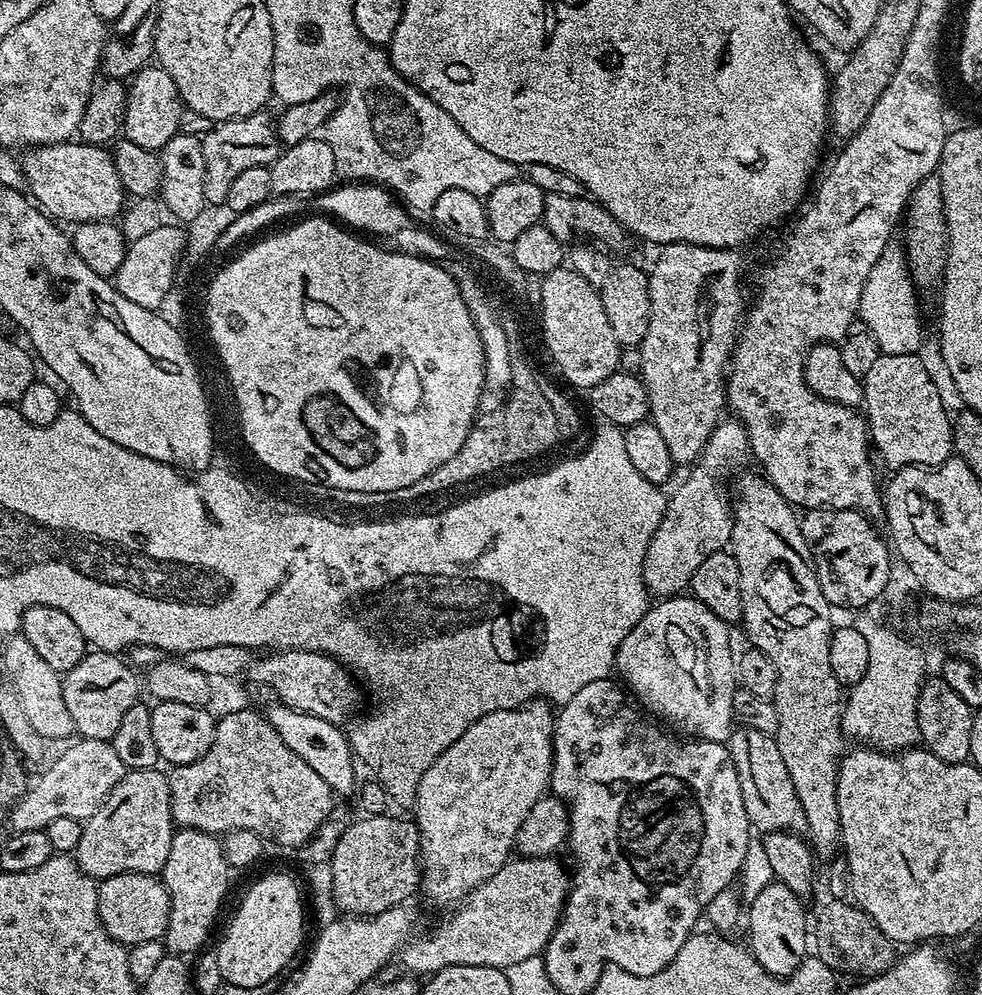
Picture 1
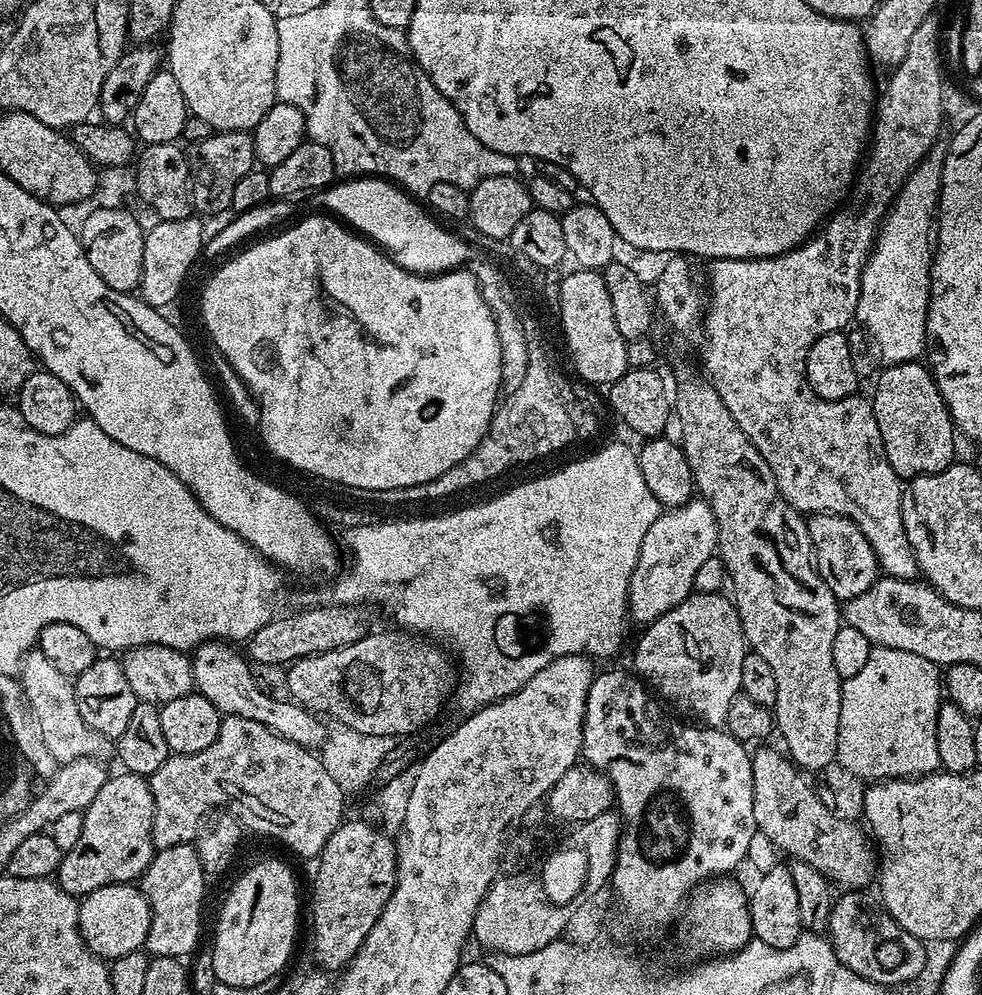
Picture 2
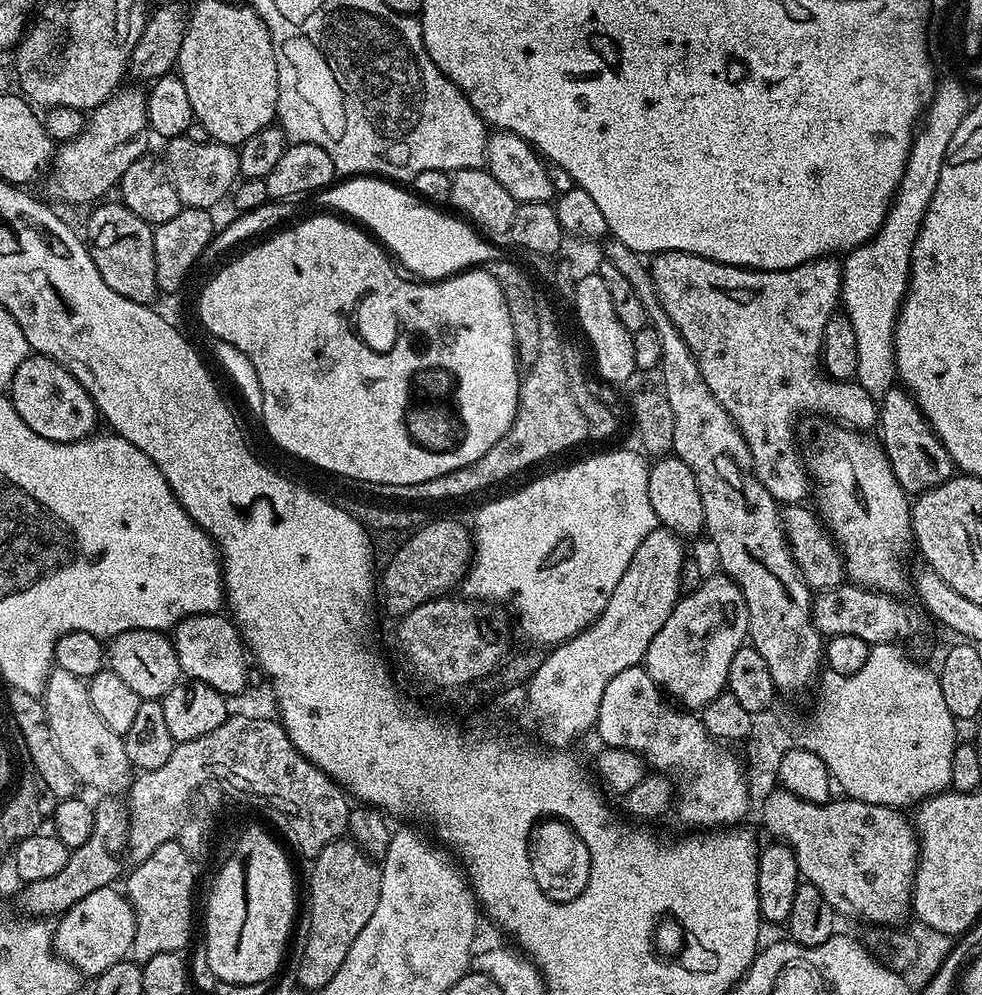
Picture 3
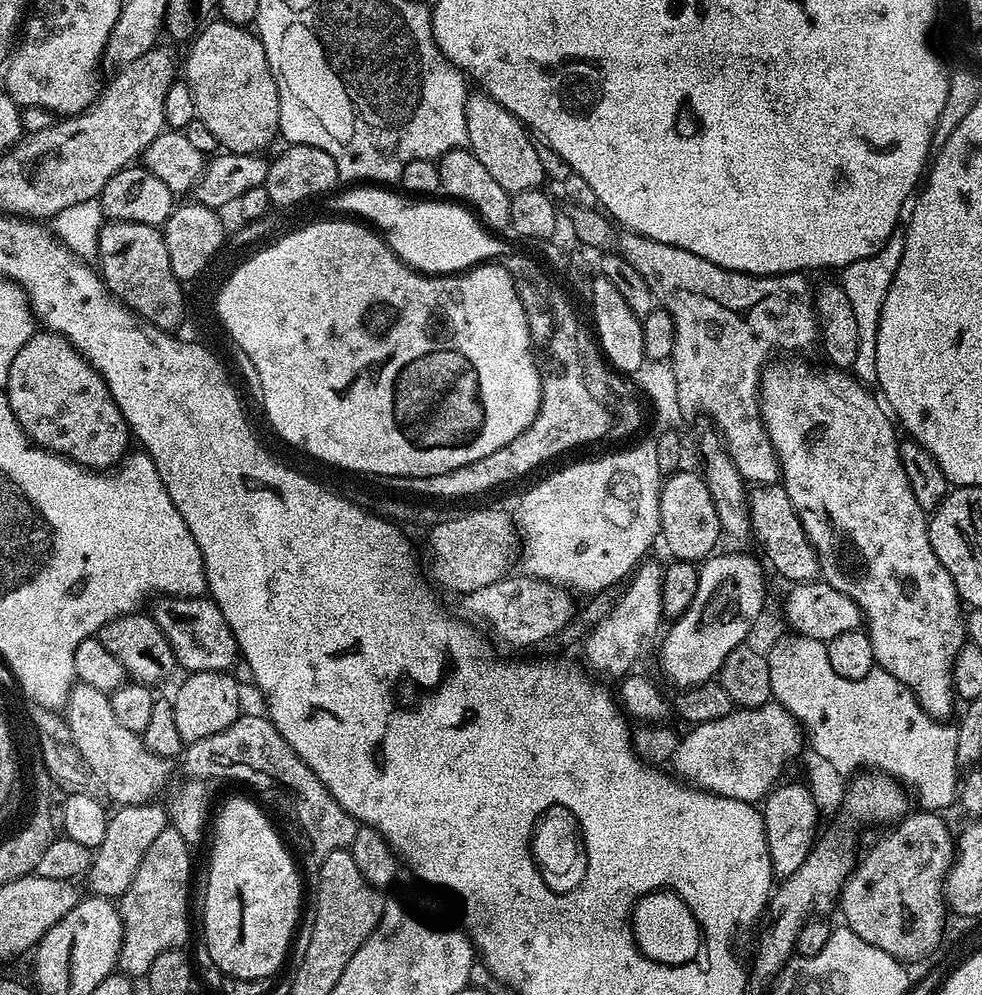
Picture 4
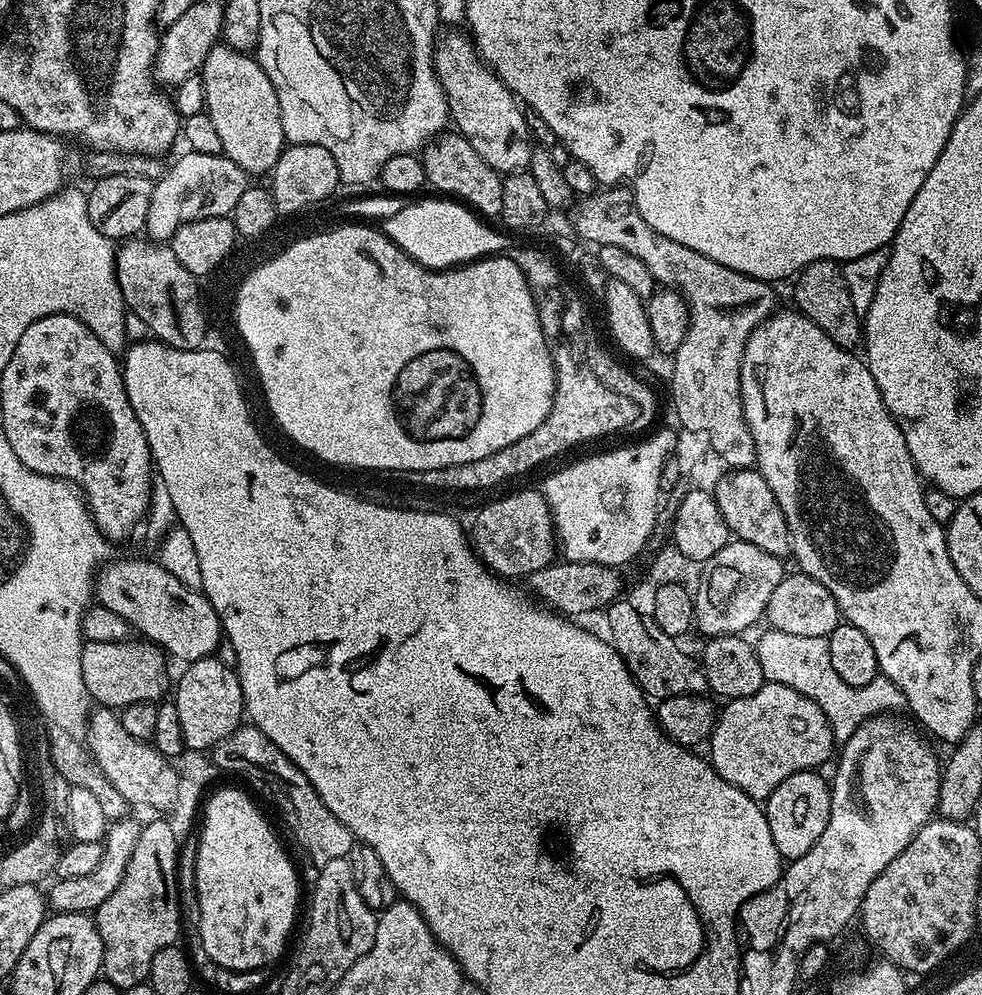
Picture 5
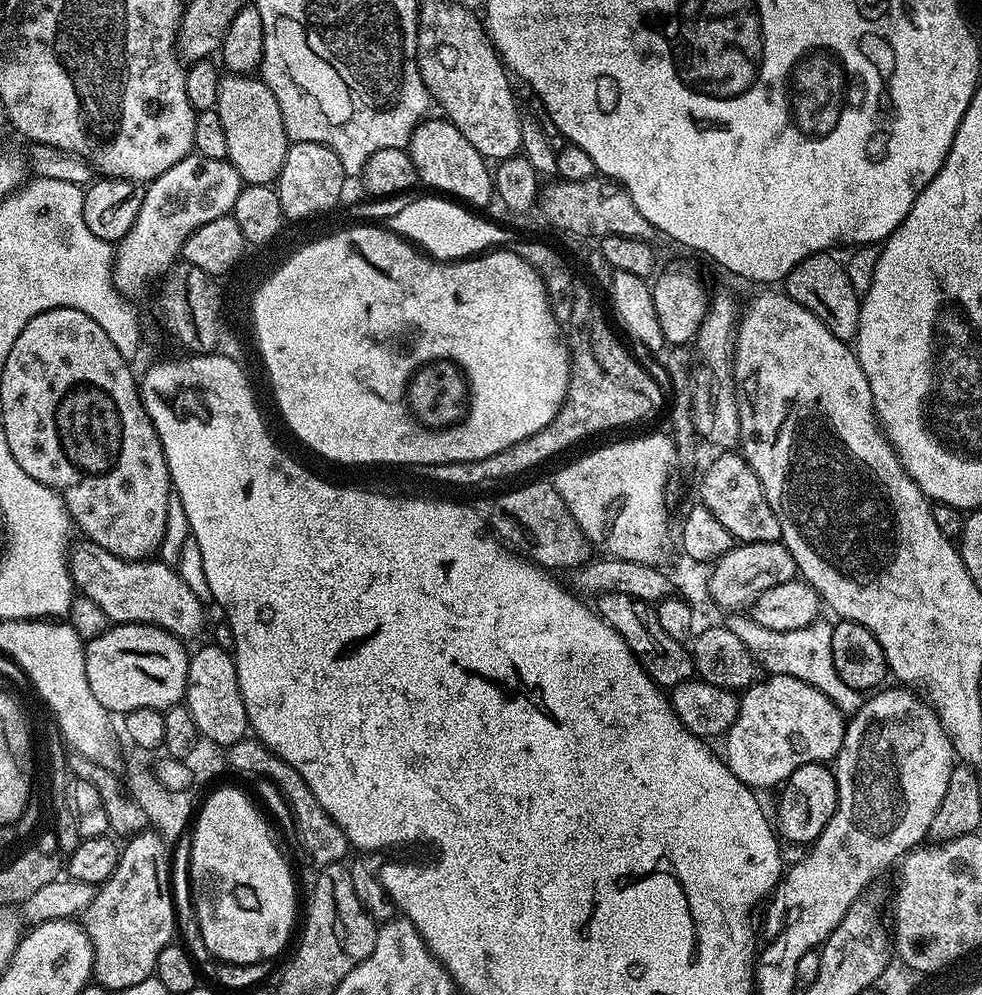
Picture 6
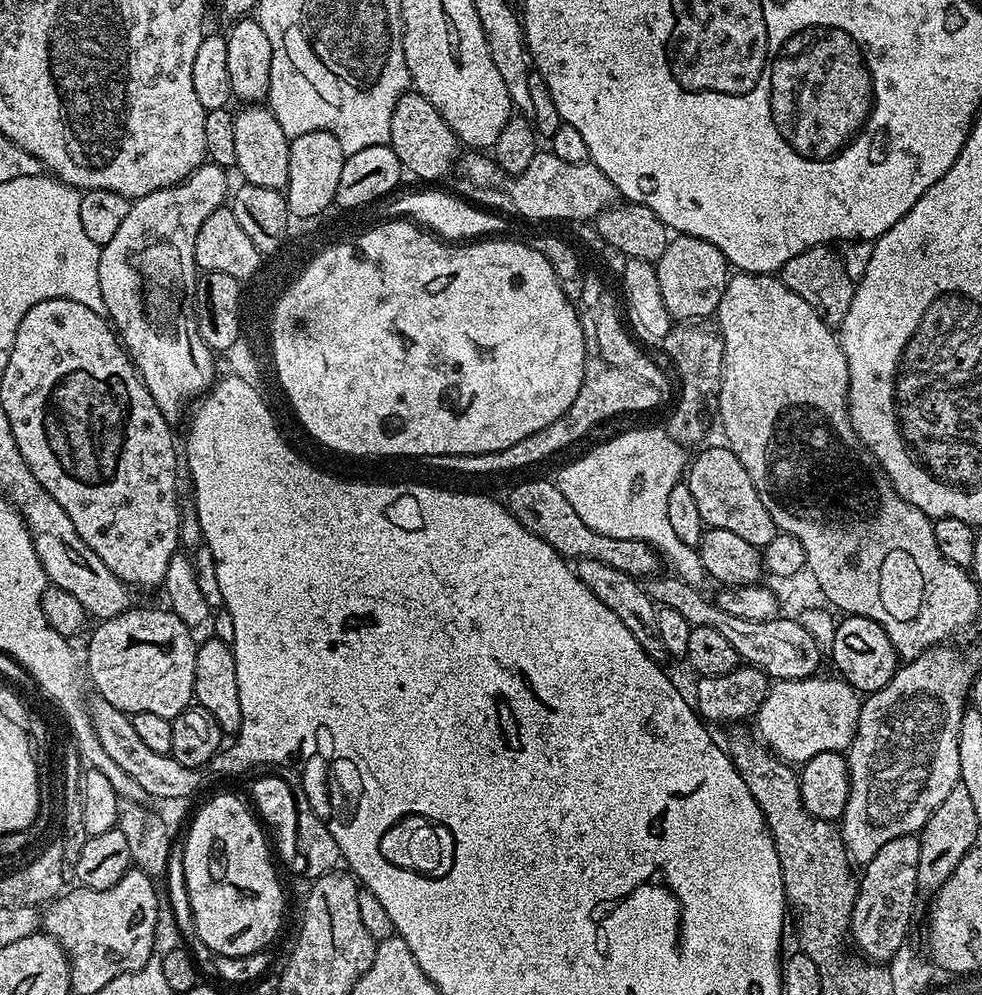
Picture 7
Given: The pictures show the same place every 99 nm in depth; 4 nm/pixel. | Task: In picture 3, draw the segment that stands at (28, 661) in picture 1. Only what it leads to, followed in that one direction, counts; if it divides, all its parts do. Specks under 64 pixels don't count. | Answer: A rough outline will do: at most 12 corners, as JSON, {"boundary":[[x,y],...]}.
{"boundary":[[53,667],[42,693],[69,771],[104,796],[131,787],[123,737],[87,683]]}

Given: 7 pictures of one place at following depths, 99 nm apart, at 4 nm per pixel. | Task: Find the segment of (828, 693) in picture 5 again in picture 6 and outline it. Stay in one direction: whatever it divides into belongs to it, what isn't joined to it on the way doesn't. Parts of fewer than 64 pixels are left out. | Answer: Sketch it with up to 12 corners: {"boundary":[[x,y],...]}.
{"boundary":[[726,620],[765,673],[816,687],[844,714],[861,693],[834,670],[832,624],[770,630]]}

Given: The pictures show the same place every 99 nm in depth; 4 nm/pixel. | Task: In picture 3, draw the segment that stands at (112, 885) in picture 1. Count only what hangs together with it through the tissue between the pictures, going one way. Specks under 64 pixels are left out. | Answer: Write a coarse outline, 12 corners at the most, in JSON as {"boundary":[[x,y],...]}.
{"boundary":[[99,888],[59,917],[57,956],[95,978],[131,953],[136,916]]}

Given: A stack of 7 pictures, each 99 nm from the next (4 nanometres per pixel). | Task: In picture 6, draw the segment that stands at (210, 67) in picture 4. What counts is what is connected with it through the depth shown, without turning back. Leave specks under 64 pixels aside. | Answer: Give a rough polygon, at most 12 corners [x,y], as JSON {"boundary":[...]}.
{"boundary":[[225,75],[215,110],[241,181],[275,185],[290,141],[263,79]]}

